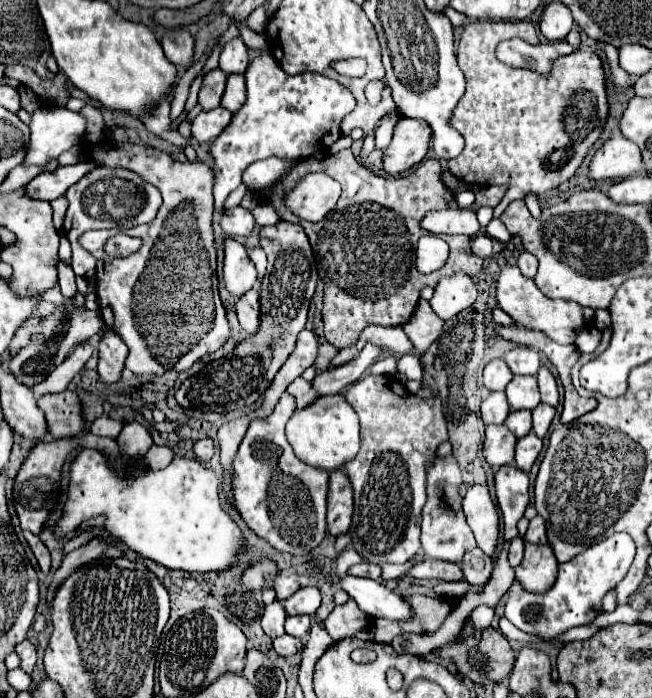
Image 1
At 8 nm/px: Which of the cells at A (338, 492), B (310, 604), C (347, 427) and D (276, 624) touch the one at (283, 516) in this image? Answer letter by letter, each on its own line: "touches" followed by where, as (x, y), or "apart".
A: touches (326, 501)
B: apart
C: touches (293, 449)
D: apart

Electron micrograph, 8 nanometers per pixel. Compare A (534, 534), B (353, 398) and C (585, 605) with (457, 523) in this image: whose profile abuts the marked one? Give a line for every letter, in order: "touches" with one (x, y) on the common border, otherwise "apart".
A: apart
B: touches (425, 501)
C: apart

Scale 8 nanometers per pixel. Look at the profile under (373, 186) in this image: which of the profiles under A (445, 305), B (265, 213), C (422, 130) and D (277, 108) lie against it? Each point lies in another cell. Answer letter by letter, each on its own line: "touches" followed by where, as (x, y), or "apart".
A: touches (454, 274)
B: touches (273, 208)
C: touches (406, 172)
D: touches (305, 158)

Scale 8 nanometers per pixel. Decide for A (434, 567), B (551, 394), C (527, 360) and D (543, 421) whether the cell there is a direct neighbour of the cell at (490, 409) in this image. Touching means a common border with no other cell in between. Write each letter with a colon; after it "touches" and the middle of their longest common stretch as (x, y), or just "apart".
A: apart
B: apart
C: apart
D: apart

